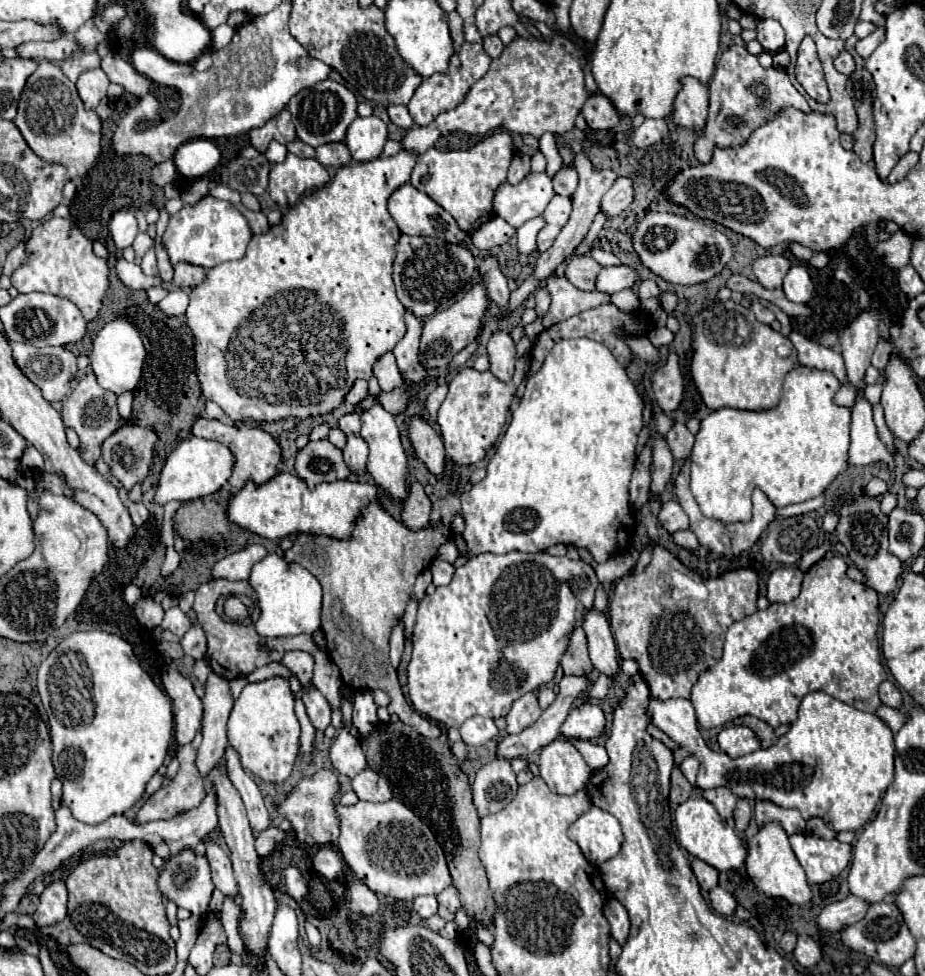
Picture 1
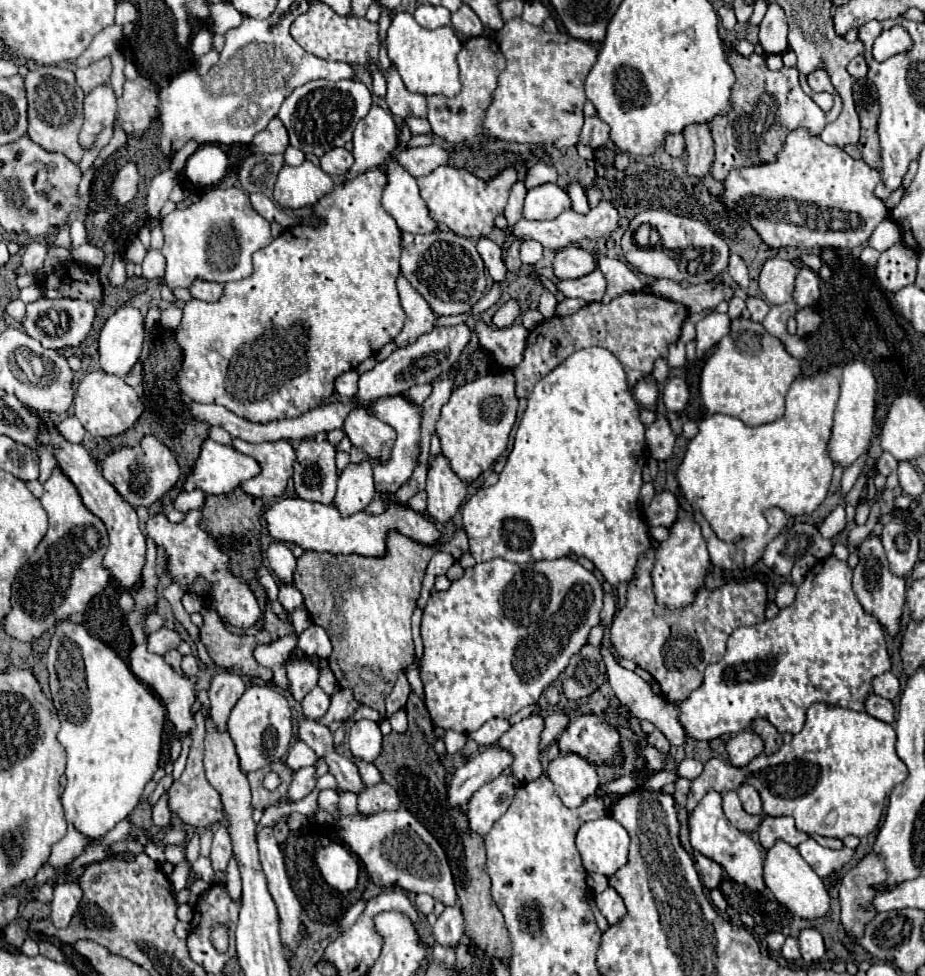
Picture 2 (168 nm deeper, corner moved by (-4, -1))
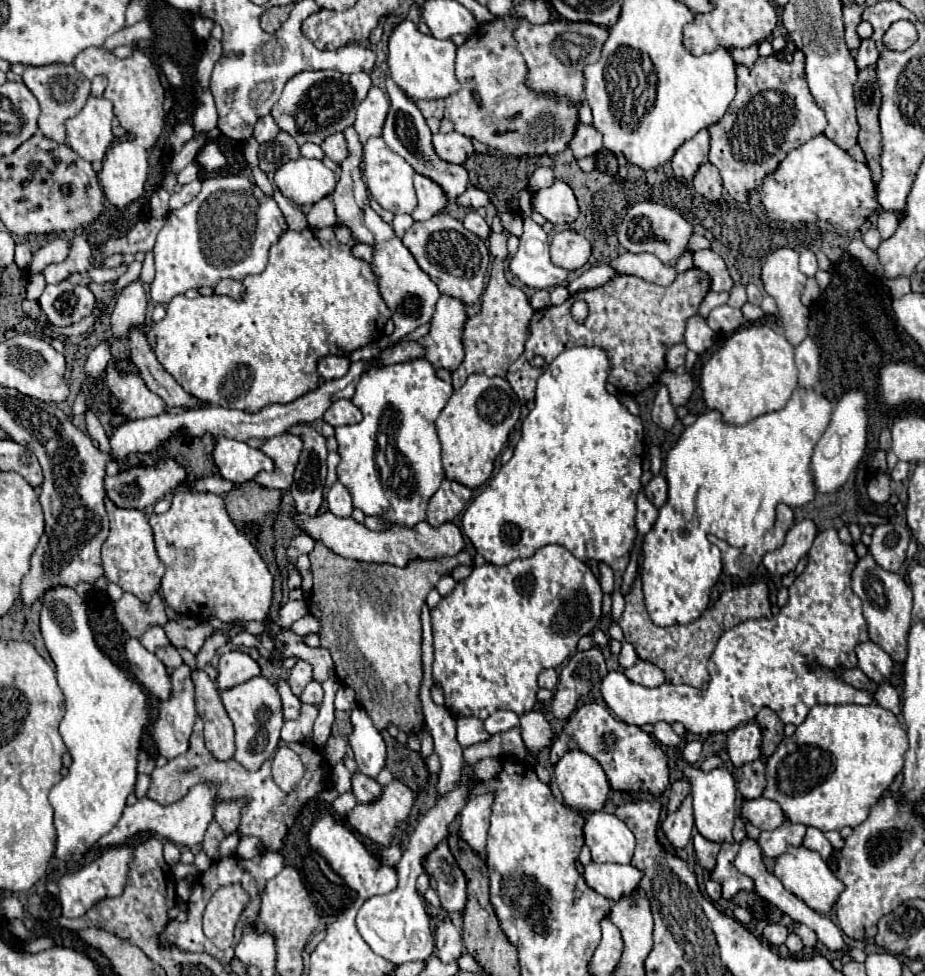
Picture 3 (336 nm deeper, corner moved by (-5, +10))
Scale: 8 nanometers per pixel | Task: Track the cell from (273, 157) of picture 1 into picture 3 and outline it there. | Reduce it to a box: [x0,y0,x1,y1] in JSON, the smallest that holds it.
[300,143,326,161]

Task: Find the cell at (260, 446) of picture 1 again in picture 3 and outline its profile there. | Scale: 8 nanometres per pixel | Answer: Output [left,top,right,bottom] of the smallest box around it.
[256,433,302,489]

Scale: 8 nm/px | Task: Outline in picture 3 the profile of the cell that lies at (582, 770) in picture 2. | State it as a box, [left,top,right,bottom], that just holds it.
[554,751,610,811]

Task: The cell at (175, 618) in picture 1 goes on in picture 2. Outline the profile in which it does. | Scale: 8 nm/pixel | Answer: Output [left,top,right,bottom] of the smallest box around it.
[147,626,183,656]

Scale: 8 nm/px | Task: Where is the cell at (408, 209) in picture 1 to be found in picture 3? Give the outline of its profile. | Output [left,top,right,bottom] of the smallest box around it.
[364,137,416,215]

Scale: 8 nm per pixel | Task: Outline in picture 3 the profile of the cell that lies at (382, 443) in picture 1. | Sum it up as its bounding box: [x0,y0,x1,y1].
[322,399,362,427]

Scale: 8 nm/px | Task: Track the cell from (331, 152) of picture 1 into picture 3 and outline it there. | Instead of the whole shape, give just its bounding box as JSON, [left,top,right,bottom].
[322,133,348,163]

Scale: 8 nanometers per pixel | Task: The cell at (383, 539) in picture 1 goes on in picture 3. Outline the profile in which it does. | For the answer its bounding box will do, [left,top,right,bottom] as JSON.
[310,543,472,733]

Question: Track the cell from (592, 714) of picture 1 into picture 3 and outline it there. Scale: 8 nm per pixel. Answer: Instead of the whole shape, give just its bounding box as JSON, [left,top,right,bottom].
[550,703,670,797]

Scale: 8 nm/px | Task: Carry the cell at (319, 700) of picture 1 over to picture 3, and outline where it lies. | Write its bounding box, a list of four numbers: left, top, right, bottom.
[300,681,322,705]

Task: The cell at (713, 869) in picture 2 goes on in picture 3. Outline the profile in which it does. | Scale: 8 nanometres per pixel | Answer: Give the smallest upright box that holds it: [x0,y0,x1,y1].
[692,833,720,871]

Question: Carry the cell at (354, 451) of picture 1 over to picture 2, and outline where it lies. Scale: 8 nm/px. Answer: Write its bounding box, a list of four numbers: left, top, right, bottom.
[333,462,375,516]

